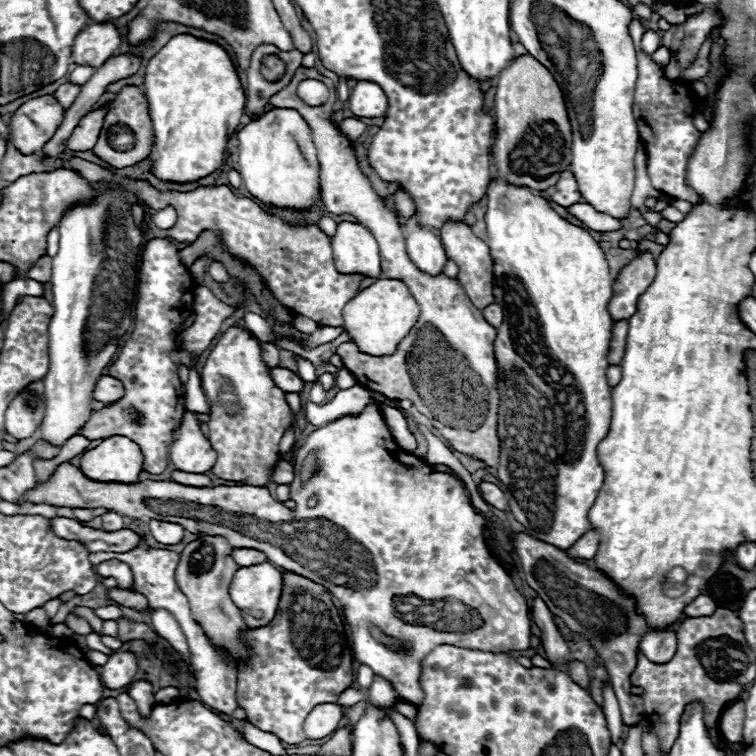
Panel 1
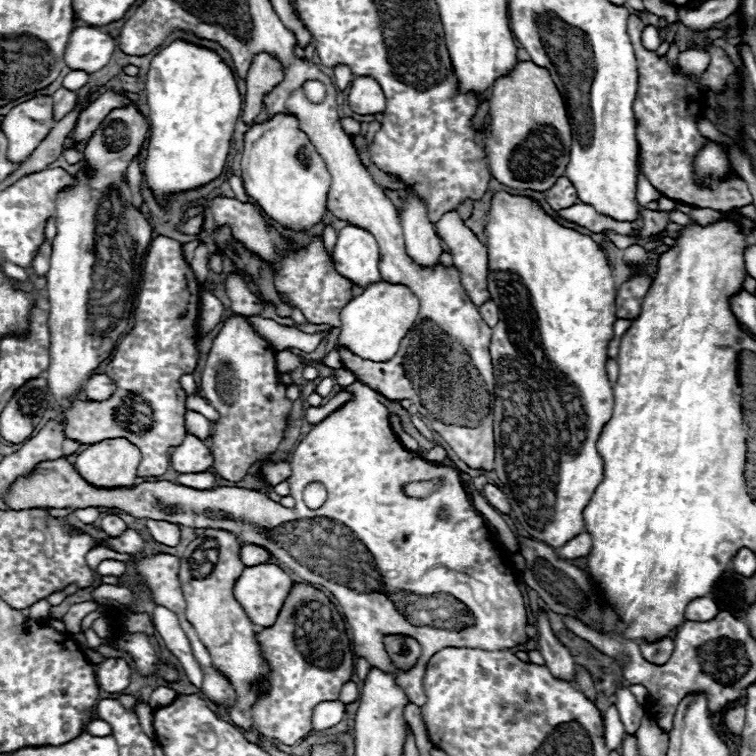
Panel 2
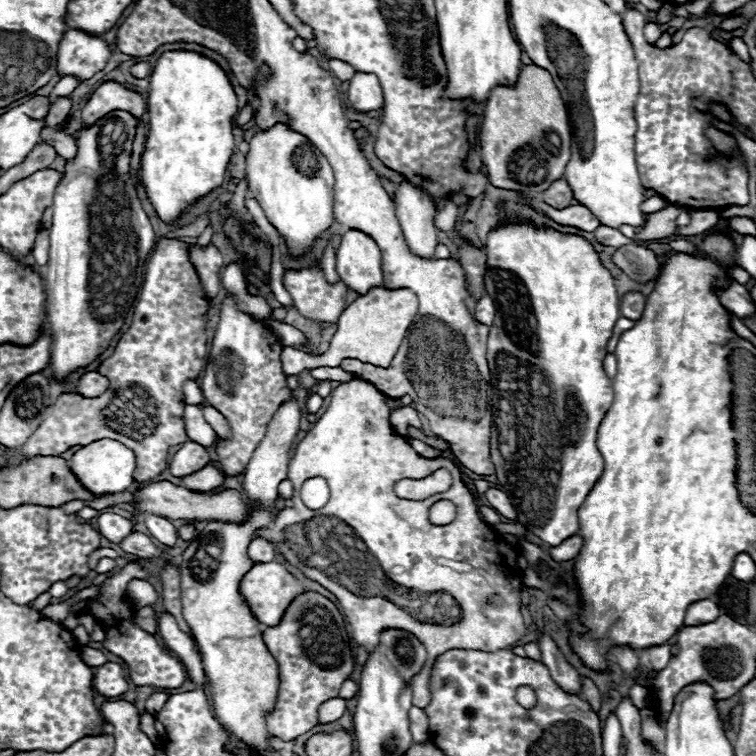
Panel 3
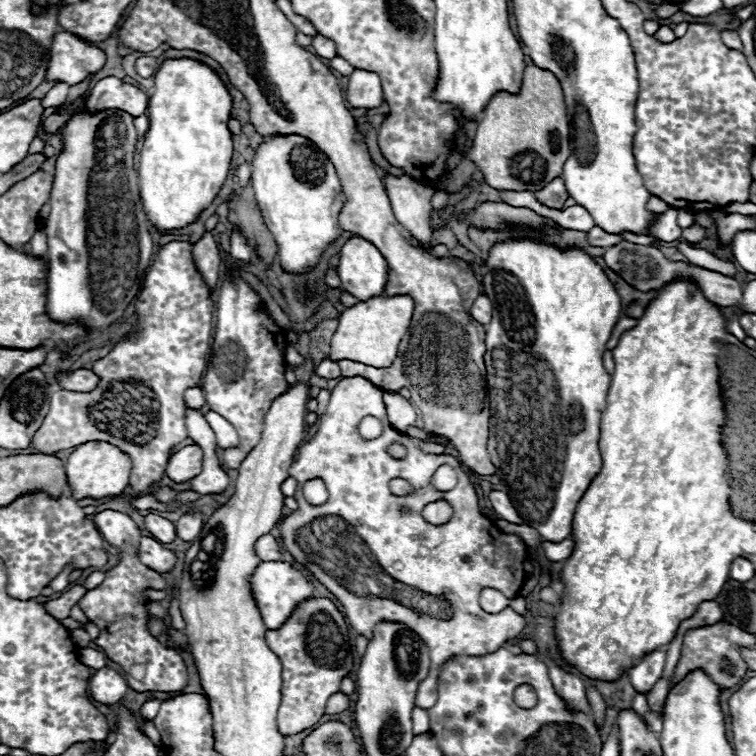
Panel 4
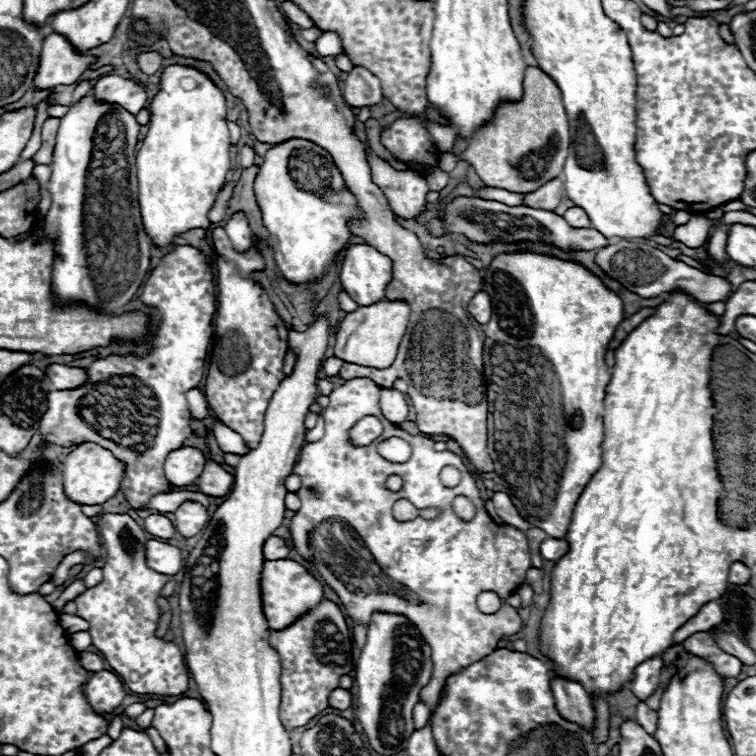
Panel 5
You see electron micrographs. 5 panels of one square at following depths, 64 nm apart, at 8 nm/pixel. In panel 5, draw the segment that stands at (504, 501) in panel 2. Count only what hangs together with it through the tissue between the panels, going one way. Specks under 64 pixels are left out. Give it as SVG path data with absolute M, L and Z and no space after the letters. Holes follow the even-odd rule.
M496 492L496 494L492 494L492 502L494 502L494 508L496 508L496 514L498 514L506 524L510 524L510 526L514 526L514 528L518 528L518 530L522 530L522 532L526 532L526 530L532 528L532 526L518 514L518 510L514 508L514 504L512 504L512 500L510 500L510 496L508 496L506 492Z

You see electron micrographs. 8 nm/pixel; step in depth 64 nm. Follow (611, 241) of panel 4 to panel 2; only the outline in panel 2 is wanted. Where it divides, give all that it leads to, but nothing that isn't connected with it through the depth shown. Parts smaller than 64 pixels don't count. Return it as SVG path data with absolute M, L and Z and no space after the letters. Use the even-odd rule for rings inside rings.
M602 230L602 234L614 244L614 246L618 246L618 248L628 248L628 246L632 246L634 242L634 238L630 238L630 236L624 236L624 234L618 234L618 232L614 232L614 230Z

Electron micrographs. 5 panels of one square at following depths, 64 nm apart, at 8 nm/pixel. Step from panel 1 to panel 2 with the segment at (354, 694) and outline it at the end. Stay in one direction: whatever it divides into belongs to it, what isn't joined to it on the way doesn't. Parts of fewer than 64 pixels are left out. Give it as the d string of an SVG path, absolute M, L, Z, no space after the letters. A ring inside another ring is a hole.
M348 682L348 684L344 684L344 688L342 688L342 692L340 692L340 700L344 702L344 704L350 704L350 702L354 702L356 698L358 698L358 684L356 682Z

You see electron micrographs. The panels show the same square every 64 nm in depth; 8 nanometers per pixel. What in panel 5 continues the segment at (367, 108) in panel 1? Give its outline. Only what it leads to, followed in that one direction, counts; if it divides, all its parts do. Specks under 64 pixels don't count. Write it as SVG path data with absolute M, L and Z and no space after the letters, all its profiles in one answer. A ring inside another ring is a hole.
M354 66L348 72L348 78L344 80L344 100L350 106L362 108L362 106L374 106L382 100L382 88L380 80L366 68Z

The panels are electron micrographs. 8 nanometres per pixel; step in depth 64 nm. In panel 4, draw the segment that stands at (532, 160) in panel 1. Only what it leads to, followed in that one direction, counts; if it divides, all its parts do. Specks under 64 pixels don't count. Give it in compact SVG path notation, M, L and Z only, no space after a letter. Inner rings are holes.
M526 66L520 94L498 92L486 106L472 148L465 156L452 151L446 161L451 172L463 158L476 164L484 182L496 190L536 192L550 180L562 176L562 166L570 156L570 128L562 88L552 72Z

